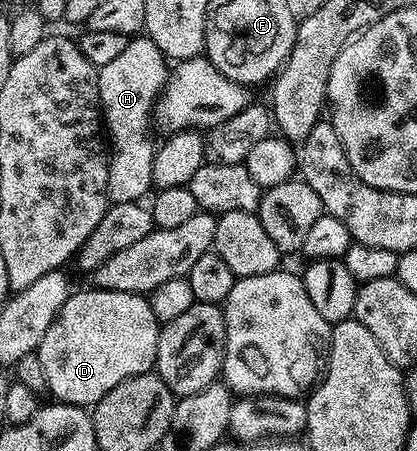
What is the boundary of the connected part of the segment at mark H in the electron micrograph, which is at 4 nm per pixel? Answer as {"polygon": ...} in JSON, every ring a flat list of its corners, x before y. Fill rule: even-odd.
{"polygon":[[138,34,127,39,124,51,113,62,108,62,108,66,98,69,98,102,102,105,102,118,105,131,108,133,110,151,108,194,115,204,124,202,136,204,145,201,154,188,152,166,156,139,154,140,153,134,150,133,150,123,155,123,156,105,166,89,167,81,168,61,156,46,156,42,152,42,145,34]]}

